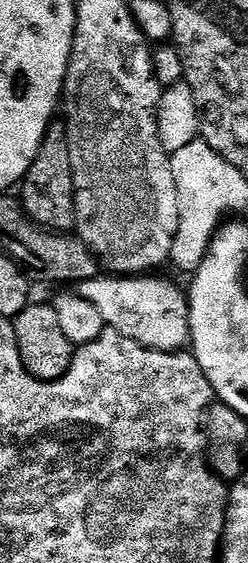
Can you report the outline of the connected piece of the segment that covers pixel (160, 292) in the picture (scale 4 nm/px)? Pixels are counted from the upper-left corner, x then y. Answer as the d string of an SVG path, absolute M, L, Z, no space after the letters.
M101 275L92 281L79 282L78 292L82 299L98 307L107 328L117 329L148 349L175 353L189 344L190 319L185 290L168 281L159 281L156 275Z

